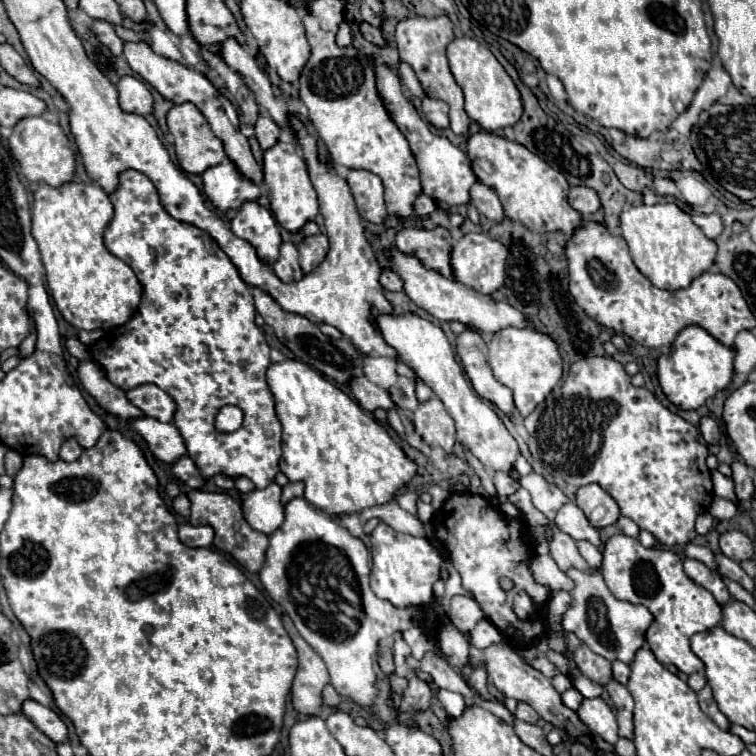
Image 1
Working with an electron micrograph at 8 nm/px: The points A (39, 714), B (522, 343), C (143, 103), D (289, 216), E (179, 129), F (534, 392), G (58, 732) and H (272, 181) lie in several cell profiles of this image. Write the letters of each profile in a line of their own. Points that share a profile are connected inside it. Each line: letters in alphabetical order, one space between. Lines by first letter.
A G
B F
C
D H
E

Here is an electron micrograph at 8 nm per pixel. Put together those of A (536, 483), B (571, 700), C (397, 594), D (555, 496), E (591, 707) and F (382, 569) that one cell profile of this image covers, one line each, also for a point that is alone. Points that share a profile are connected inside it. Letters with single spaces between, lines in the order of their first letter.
A D
B
C F
E

